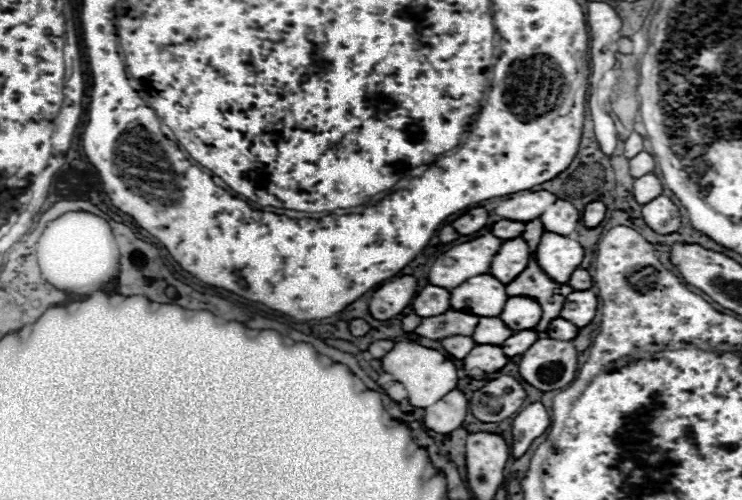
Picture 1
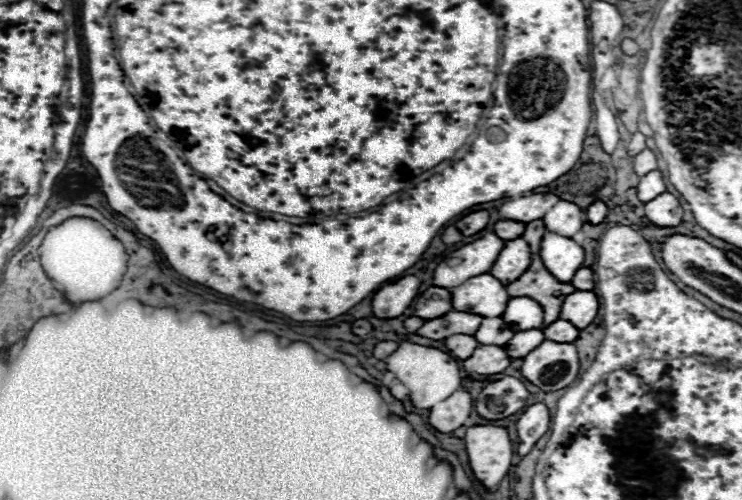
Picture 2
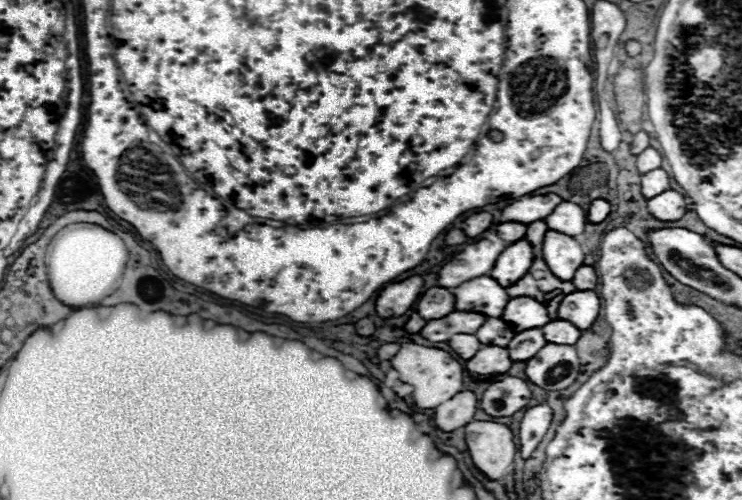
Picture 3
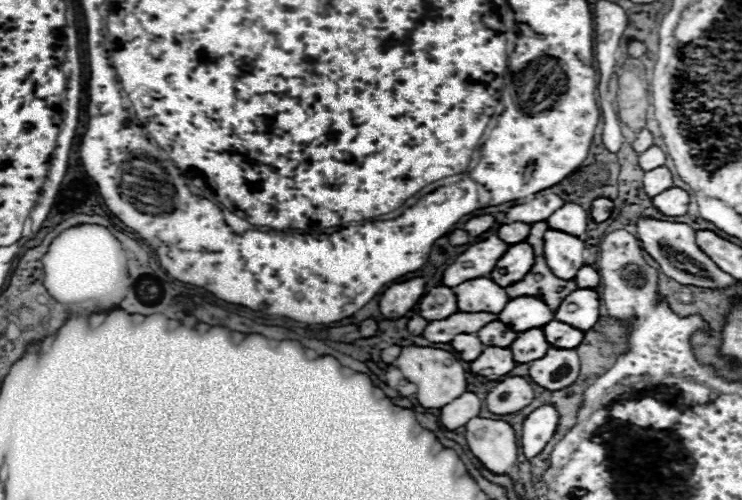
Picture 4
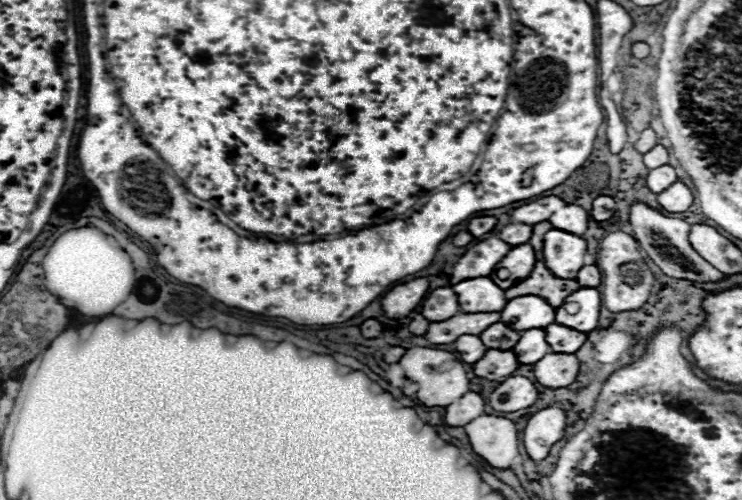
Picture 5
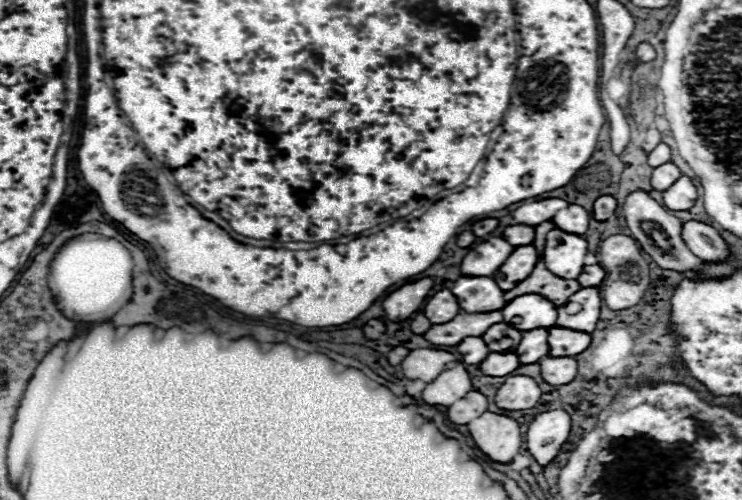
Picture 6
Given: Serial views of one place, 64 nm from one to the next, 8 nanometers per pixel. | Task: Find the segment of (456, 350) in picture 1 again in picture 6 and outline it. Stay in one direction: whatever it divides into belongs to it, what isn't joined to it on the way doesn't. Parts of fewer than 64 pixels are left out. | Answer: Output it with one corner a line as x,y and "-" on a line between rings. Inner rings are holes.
478,336
464,338
456,348
462,354
462,362
466,364
480,364
488,356
488,346

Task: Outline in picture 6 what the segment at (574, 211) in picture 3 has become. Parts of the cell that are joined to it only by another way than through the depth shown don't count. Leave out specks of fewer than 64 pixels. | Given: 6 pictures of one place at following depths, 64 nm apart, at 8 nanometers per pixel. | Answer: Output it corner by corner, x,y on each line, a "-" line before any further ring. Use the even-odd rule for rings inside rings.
570,204
568,208
564,208
556,216
552,216
552,222
556,224
556,228
570,232
570,234
580,234
580,236
586,234
588,220
590,220
590,214
576,204

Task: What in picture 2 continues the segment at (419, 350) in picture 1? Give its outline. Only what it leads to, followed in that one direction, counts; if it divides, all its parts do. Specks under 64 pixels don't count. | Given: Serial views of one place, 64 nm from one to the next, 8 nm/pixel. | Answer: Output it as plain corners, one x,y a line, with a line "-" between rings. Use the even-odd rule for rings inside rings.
410,342
398,344
398,348
384,360
386,370
392,372
410,392
410,400
416,408
432,408
452,392
460,390
460,368
458,362
438,348
426,348

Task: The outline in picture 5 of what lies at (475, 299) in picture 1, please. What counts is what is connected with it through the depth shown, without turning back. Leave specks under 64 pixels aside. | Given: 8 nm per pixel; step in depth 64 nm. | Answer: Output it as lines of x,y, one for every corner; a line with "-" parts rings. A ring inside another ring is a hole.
470,278
454,284
452,290
458,296
462,312
500,312
508,302
502,288
490,278

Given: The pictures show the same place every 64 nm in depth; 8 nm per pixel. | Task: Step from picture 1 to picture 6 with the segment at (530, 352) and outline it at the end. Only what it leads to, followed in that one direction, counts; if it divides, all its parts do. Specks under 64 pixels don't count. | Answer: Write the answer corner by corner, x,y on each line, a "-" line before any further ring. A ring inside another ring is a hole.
546,356
544,360
540,360
542,380
556,388
572,382
576,378
576,372
578,372
578,362
572,356

